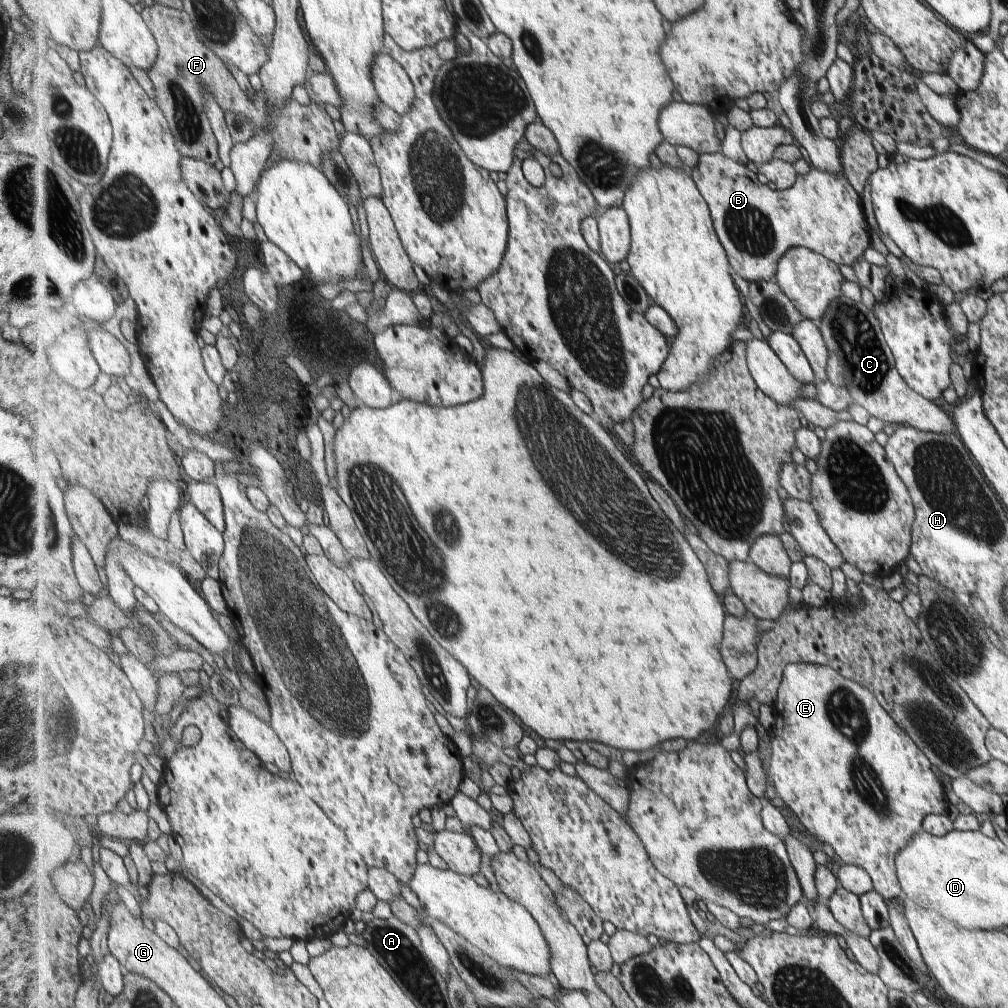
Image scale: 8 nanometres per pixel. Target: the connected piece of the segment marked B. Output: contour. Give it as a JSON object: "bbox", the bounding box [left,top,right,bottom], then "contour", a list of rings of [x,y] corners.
{"bbox":[691,151,870,282],"contour":[[[721,151],[701,153],[691,175],[710,206],[732,268],[748,282],[775,281],[777,266],[791,248],[807,247],[851,267],[870,246],[861,195],[844,174],[835,176],[811,167],[808,174],[797,174],[795,186],[773,190],[757,181],[751,165],[739,164]]]}

